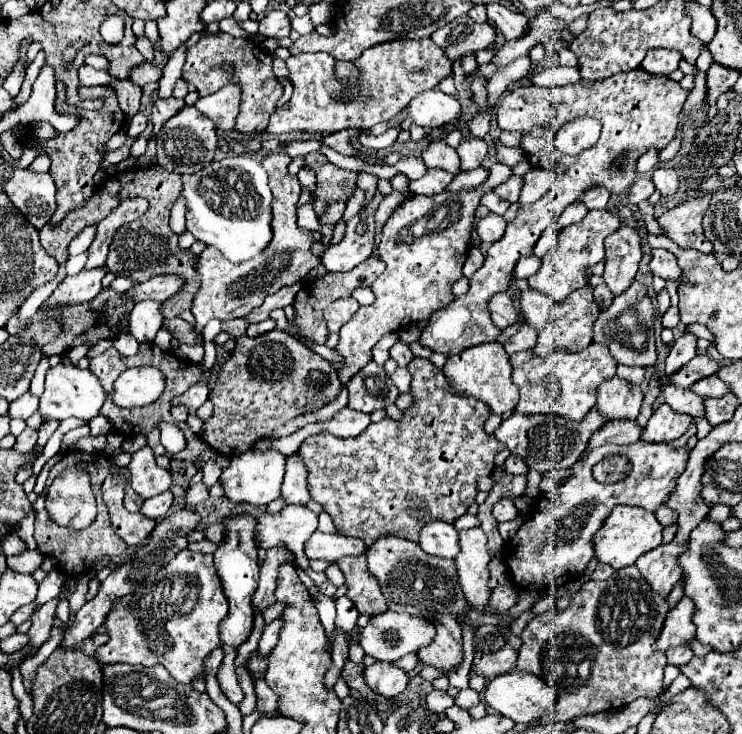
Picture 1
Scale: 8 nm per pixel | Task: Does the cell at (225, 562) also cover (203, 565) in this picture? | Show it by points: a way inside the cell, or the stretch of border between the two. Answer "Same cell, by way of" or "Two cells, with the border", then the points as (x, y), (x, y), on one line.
Two cells, with the border (213, 554), (217, 573), (223, 586), (224, 594), (229, 602), (228, 615), (219, 627), (223, 643)

